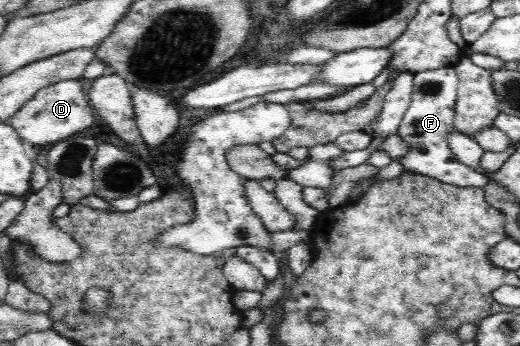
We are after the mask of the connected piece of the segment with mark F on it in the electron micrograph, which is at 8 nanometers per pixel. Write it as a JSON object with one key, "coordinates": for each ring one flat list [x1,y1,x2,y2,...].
{"coordinates":[[440,67,413,74,411,104,404,115,397,135,410,147,410,153,400,158,406,173,426,175,458,187,487,187,484,172,467,167,457,162,448,139,455,129,455,105,459,85,458,72,455,67]]}

